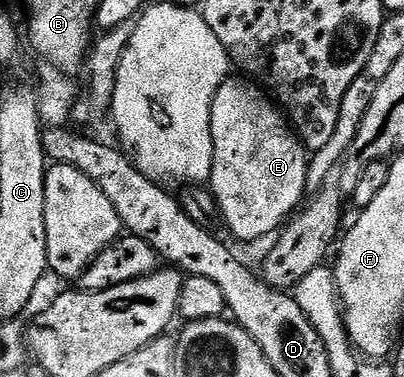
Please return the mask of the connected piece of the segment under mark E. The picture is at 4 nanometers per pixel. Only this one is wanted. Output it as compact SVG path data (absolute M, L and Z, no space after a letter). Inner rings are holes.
M239 79L224 80L212 99L214 158L210 191L216 197L222 224L224 220L225 226L240 240L260 240L272 231L275 233L301 207L305 199L304 192L308 188L310 156L281 109L274 103L273 97L251 79Z

